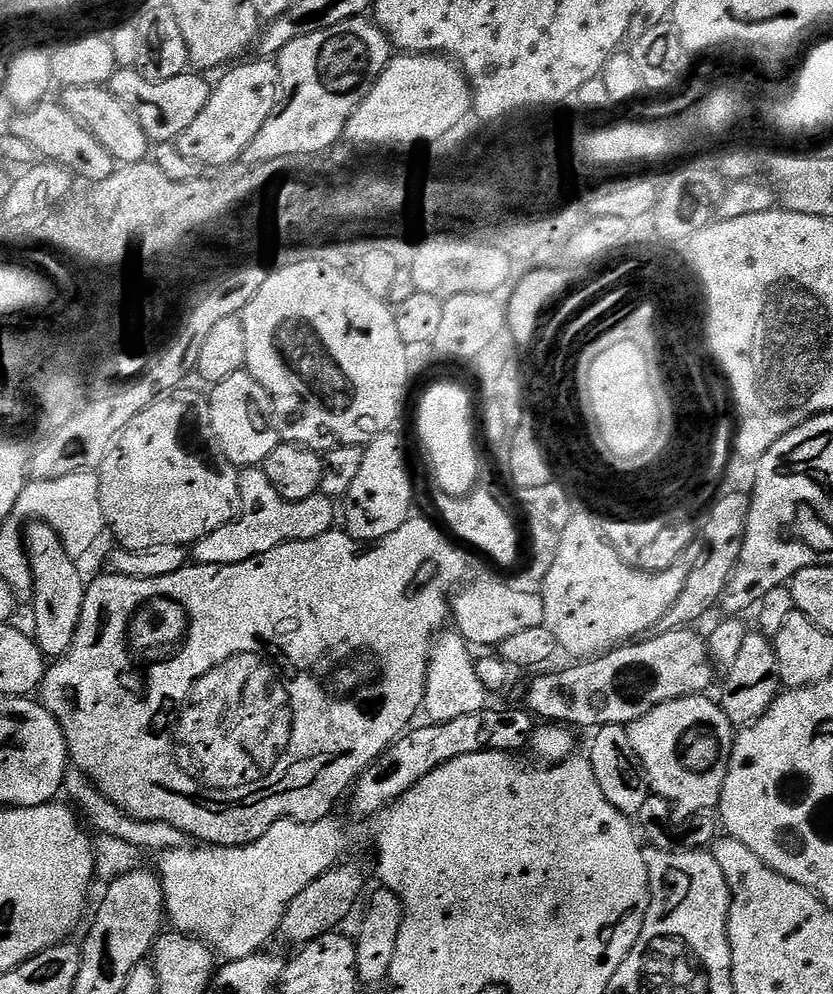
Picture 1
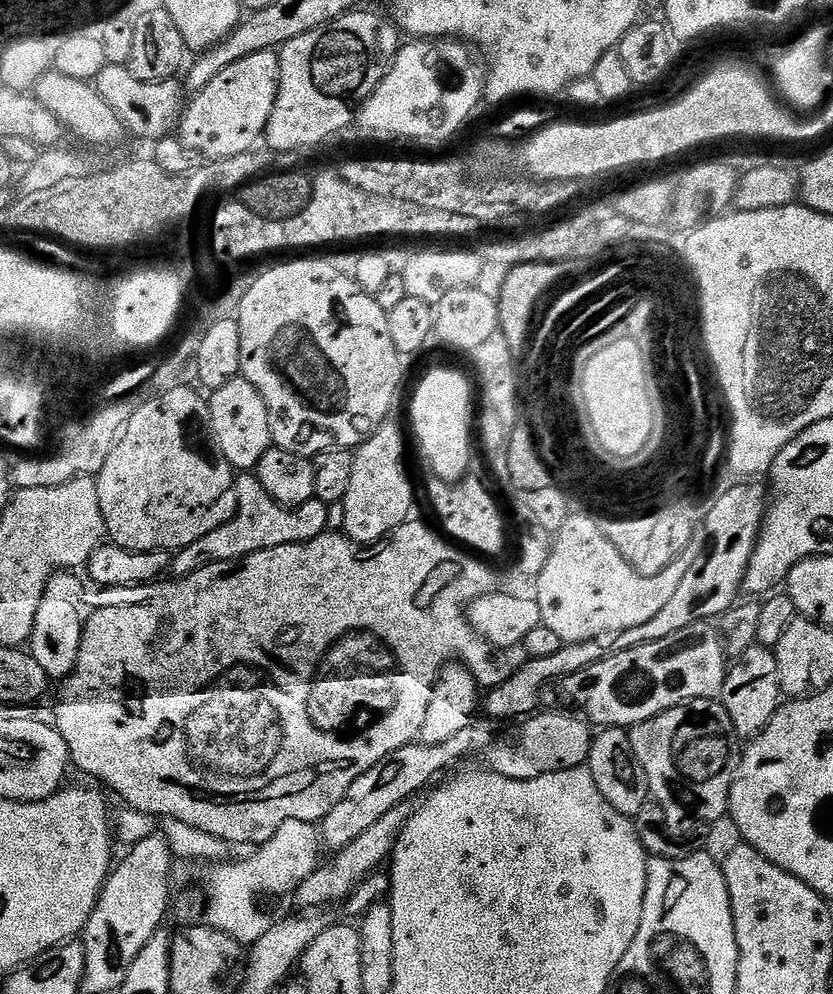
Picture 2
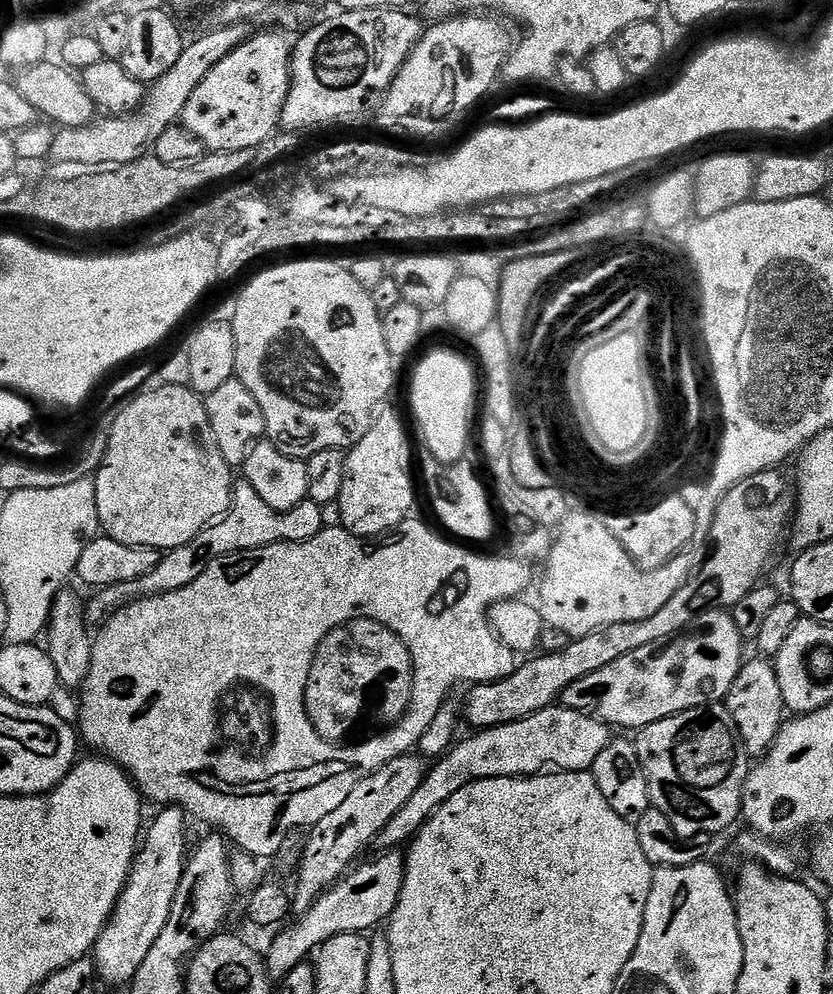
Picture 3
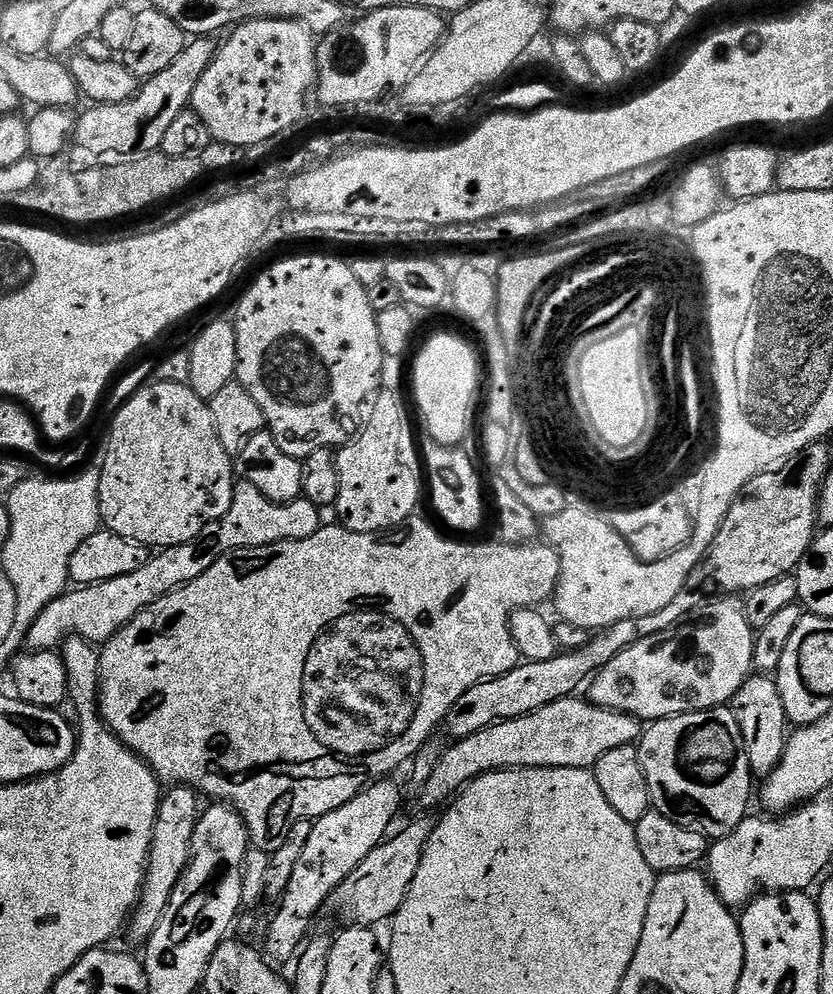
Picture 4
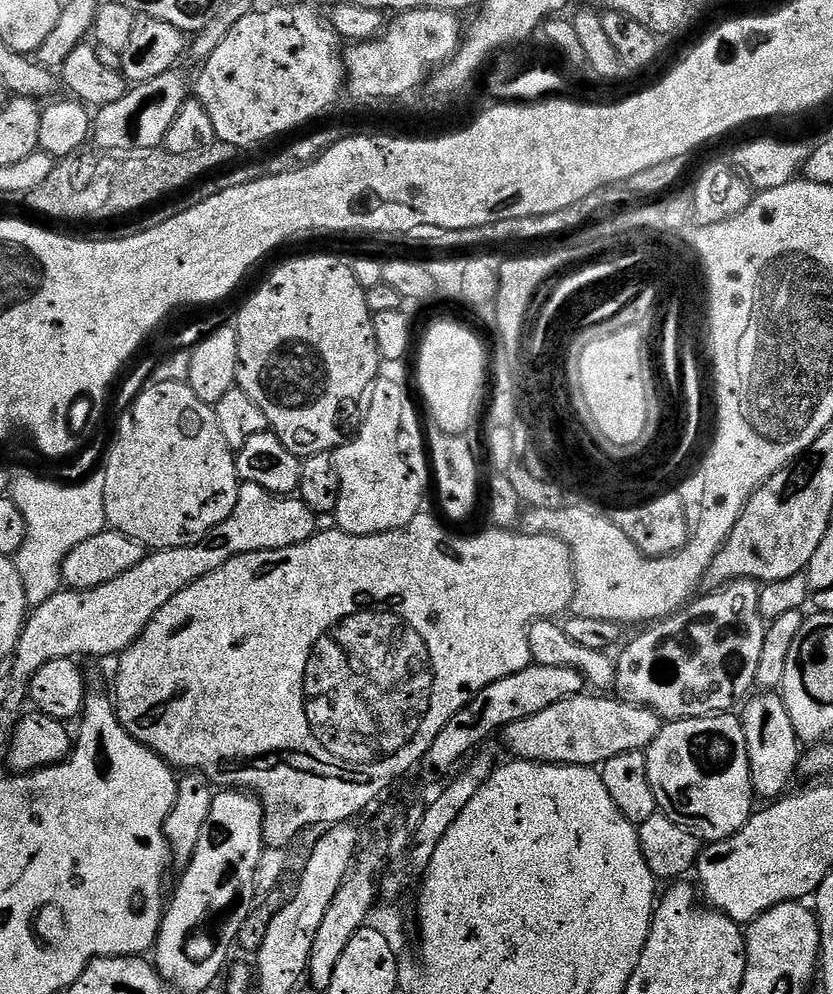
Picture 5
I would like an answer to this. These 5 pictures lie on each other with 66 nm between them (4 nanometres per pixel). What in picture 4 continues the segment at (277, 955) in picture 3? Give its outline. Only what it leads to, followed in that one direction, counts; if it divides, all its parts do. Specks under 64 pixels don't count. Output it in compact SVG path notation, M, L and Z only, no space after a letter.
M420 814L417 820L412 820L400 833L389 835L383 844L379 844L374 850L370 850L370 854L366 854L366 858L362 858L362 862L352 871L350 878L346 878L342 883L334 889L330 894L326 908L332 911L338 919L344 920L348 926L377 926L383 922L391 921L392 916L402 906L402 902L406 898L406 890L410 890L410 882L414 882L414 874L418 872L418 862L422 860L422 850L426 846L426 842L432 833L434 823L431 815Z

